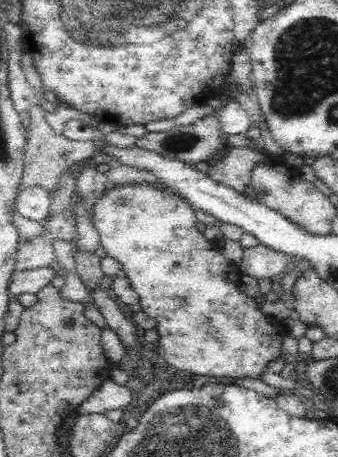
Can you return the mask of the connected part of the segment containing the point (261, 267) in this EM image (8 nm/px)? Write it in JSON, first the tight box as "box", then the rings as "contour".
{"box":[239,243,289,280],"contour":[[[260,243],[244,249],[244,257],[239,268],[242,274],[252,275],[256,280],[265,277],[272,280],[278,273],[286,270],[288,263],[289,257]]]}

